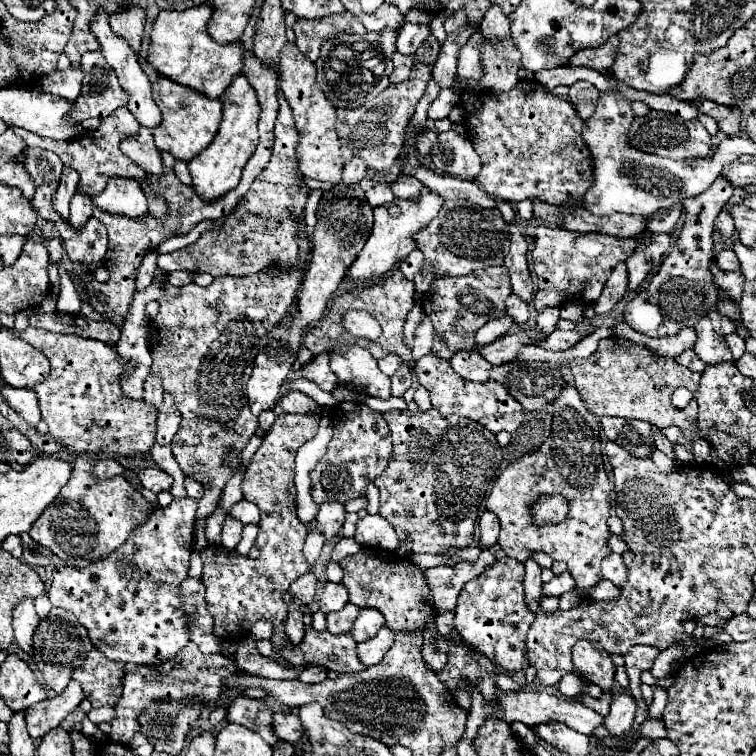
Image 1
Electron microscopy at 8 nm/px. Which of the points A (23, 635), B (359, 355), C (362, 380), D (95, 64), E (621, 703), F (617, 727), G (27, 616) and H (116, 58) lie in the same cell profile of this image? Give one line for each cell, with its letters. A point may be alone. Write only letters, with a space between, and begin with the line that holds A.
A G
B C
D
E F
H

